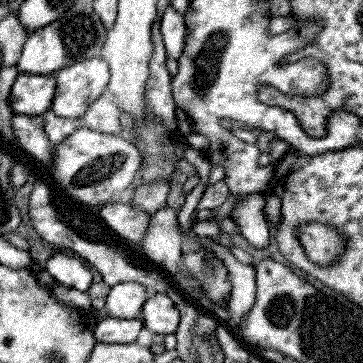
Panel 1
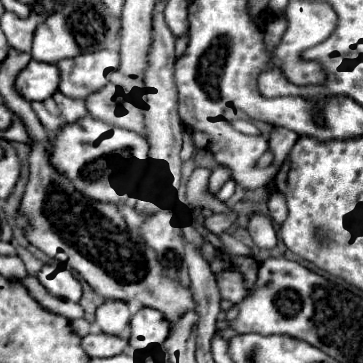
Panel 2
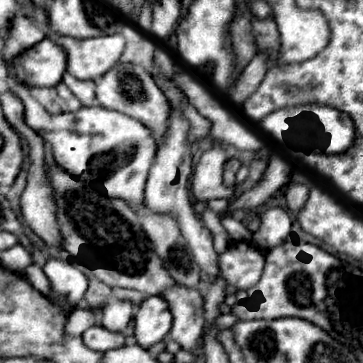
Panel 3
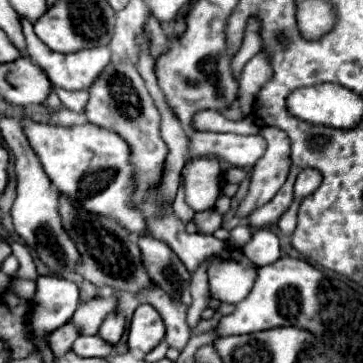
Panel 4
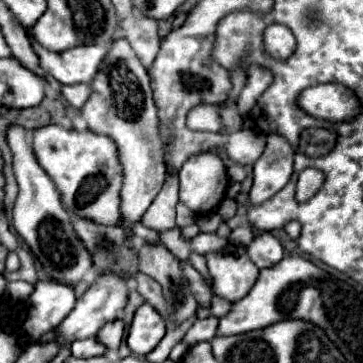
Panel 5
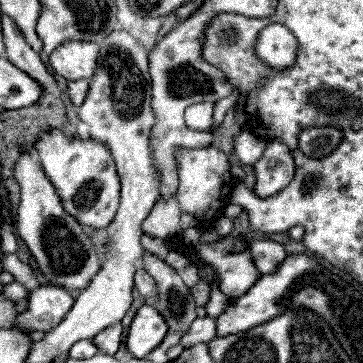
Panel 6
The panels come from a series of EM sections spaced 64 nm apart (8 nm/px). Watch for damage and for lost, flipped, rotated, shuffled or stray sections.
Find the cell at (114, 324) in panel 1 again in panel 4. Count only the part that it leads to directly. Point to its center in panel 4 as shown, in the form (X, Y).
(85, 346)

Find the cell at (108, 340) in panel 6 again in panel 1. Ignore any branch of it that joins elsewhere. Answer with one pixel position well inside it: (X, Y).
(126, 300)

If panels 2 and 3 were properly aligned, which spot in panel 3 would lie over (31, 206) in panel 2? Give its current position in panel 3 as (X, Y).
(39, 195)

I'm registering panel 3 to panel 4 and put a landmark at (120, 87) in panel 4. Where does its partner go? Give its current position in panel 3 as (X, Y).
(130, 74)

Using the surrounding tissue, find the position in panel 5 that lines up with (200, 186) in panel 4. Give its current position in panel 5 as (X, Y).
(200, 186)

